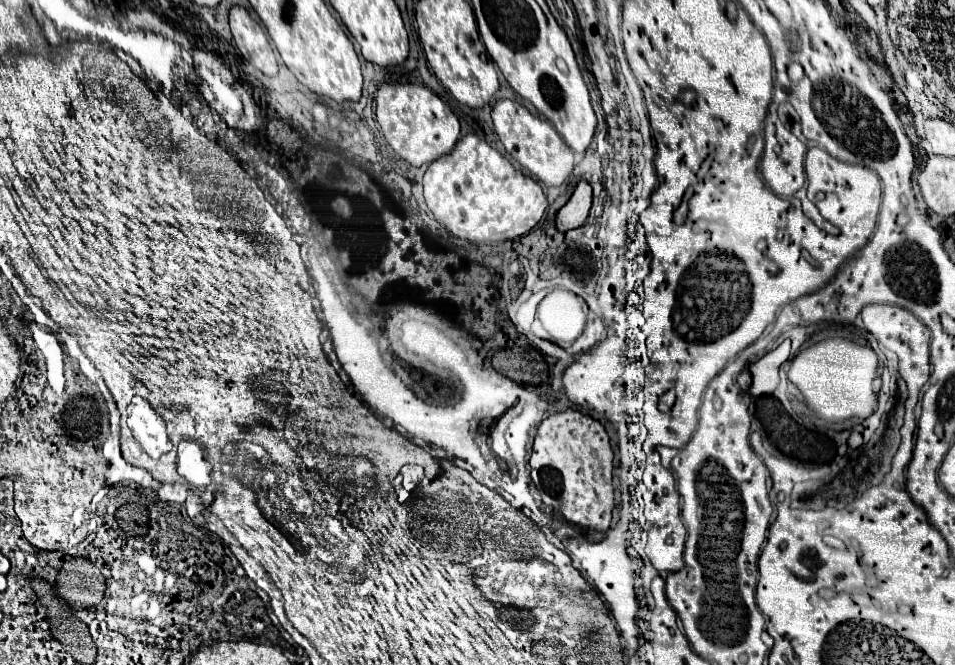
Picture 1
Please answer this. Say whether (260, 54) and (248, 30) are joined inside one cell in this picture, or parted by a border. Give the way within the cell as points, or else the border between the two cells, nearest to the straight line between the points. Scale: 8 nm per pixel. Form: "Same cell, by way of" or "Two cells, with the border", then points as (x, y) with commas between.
Same cell, by way of (252, 42)

